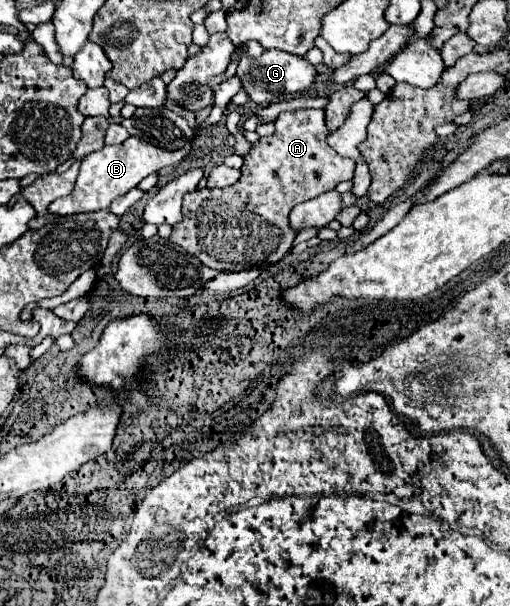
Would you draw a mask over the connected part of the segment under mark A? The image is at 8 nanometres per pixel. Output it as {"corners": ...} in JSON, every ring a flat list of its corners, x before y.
{"corners":[[297,110,283,112,275,120,275,134,261,138,259,144,251,148,251,152,243,158,241,178,235,186,229,188,201,188,183,196,183,218,173,226,171,240,185,248,189,254,199,258,205,266,215,270,237,272,245,268,257,268,261,264,275,264,289,250,297,232,287,224,287,216,293,206,311,200,319,194,333,190,339,182,351,180,355,172,355,160,339,156,327,144,327,126,323,120,323,110]]}

